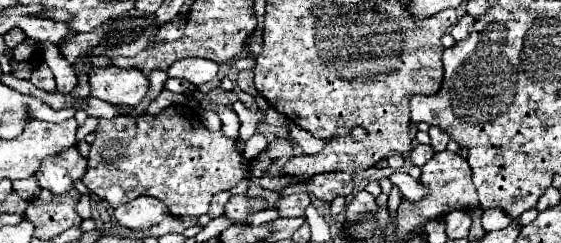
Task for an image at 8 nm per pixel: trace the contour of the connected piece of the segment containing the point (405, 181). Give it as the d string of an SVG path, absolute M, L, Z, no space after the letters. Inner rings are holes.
M394 172L394 174L388 176L388 180L400 188L402 196L408 196L410 200L416 200L416 198L424 196L424 188L422 188L422 186L418 184L418 180L414 180L410 174Z

